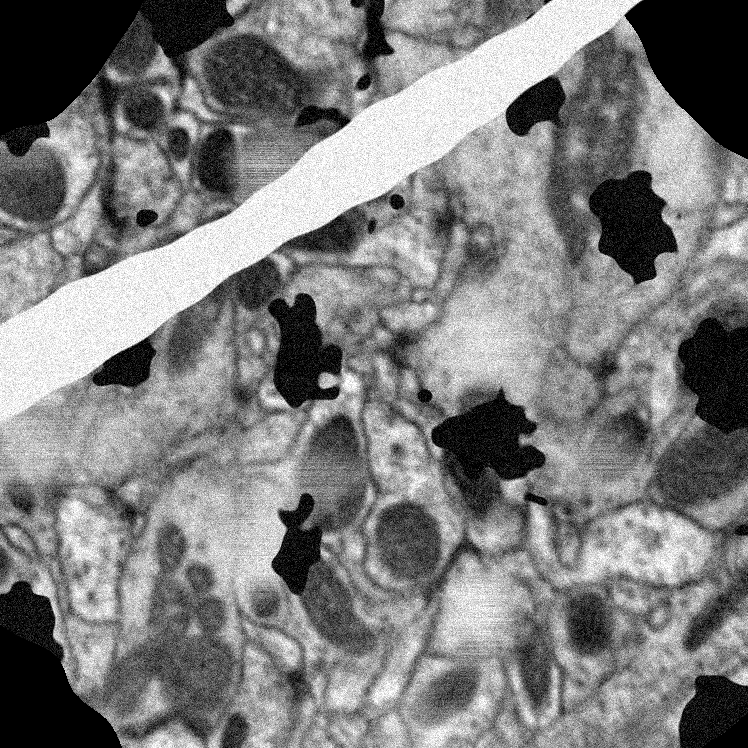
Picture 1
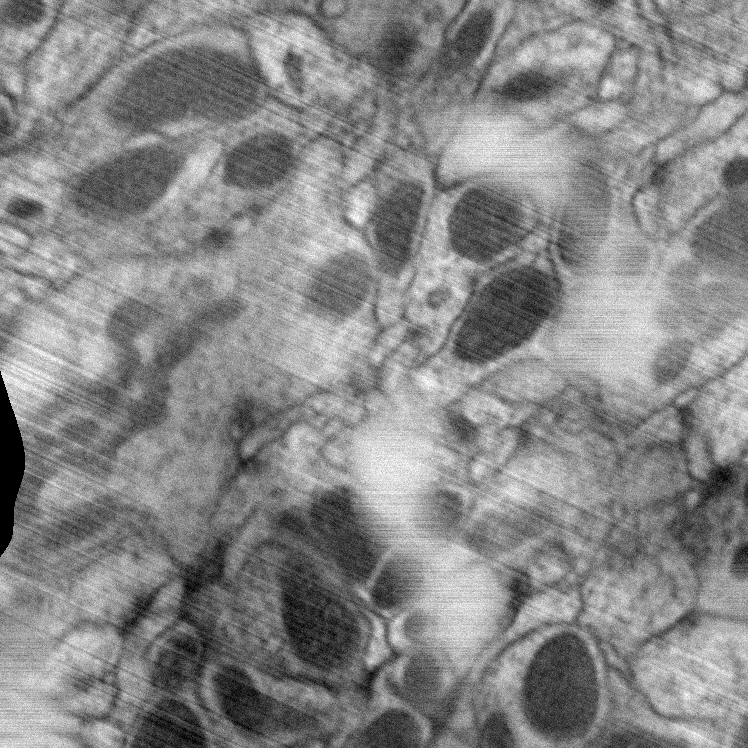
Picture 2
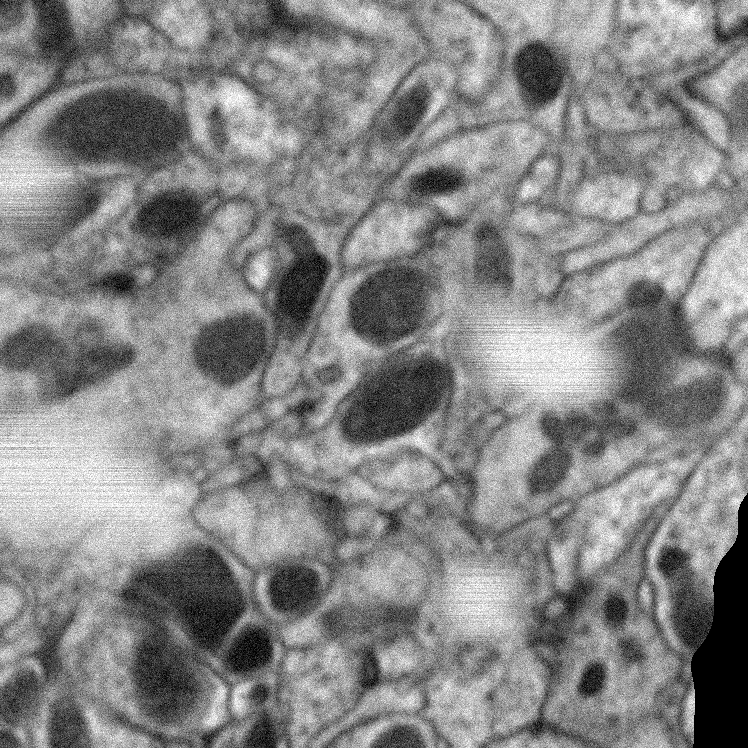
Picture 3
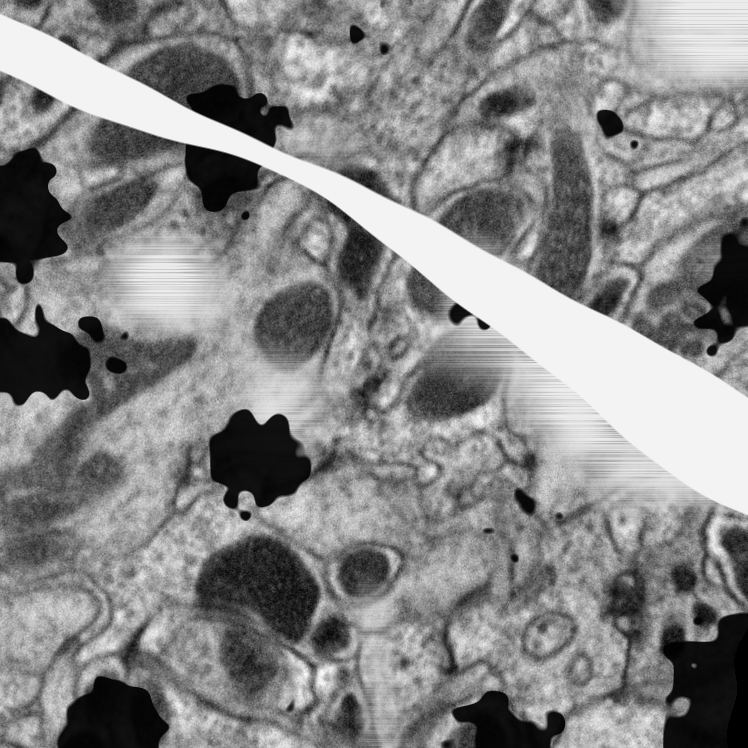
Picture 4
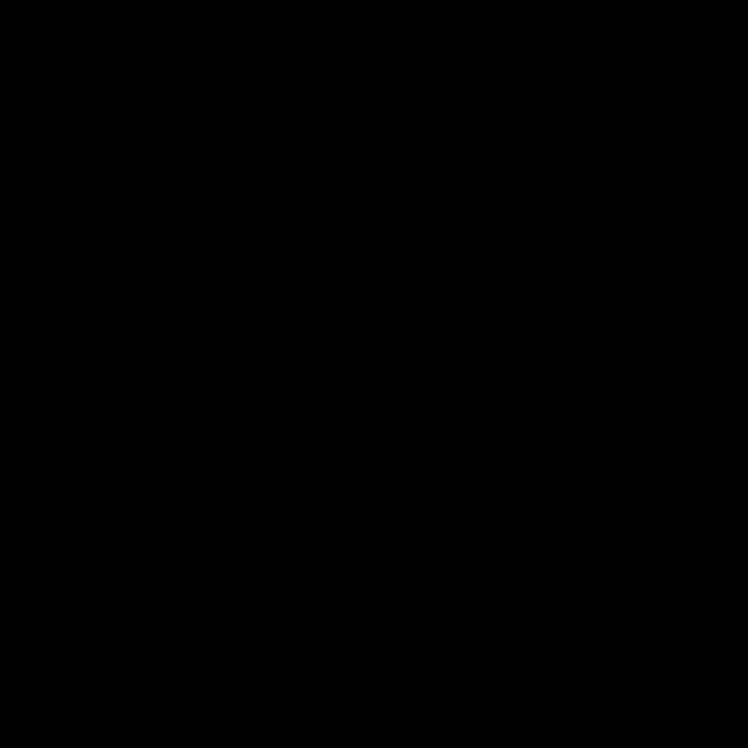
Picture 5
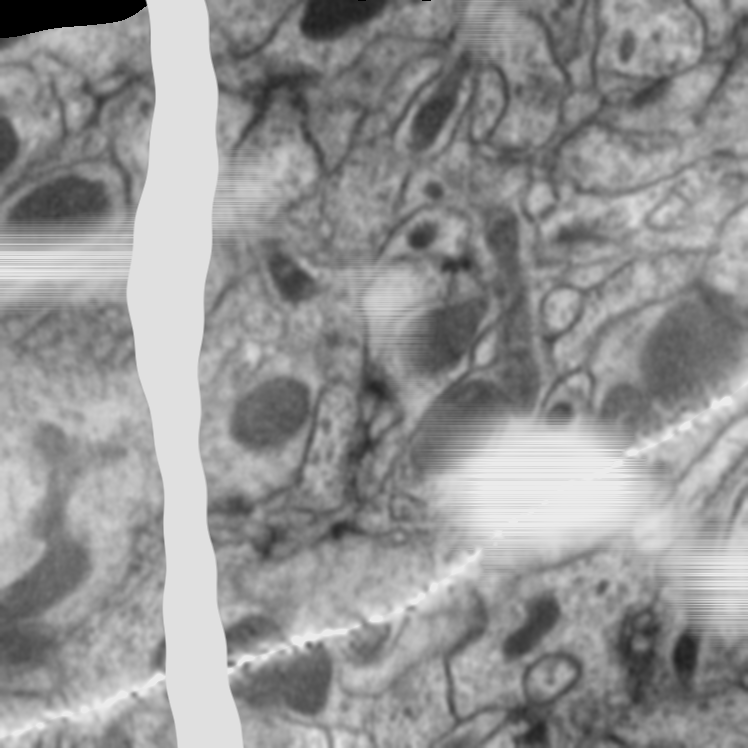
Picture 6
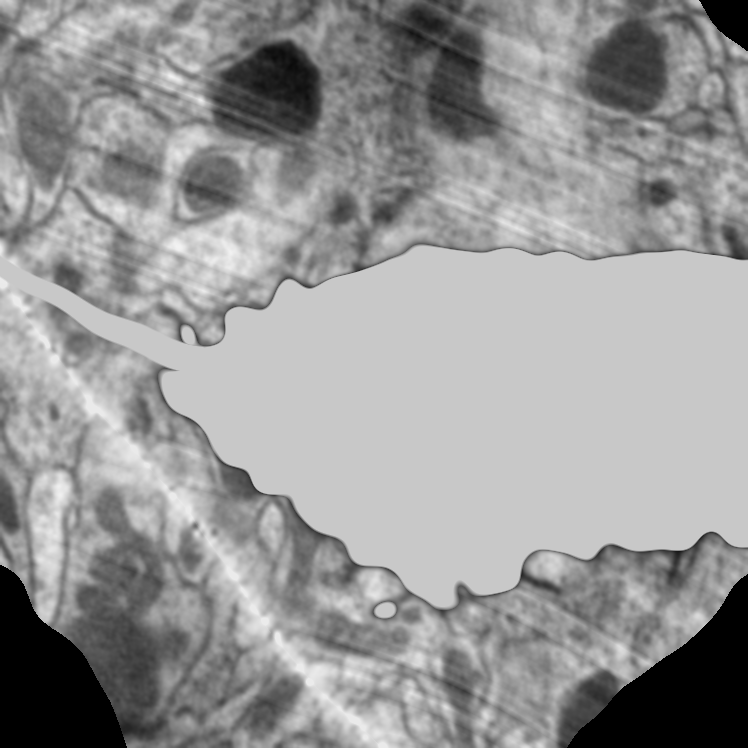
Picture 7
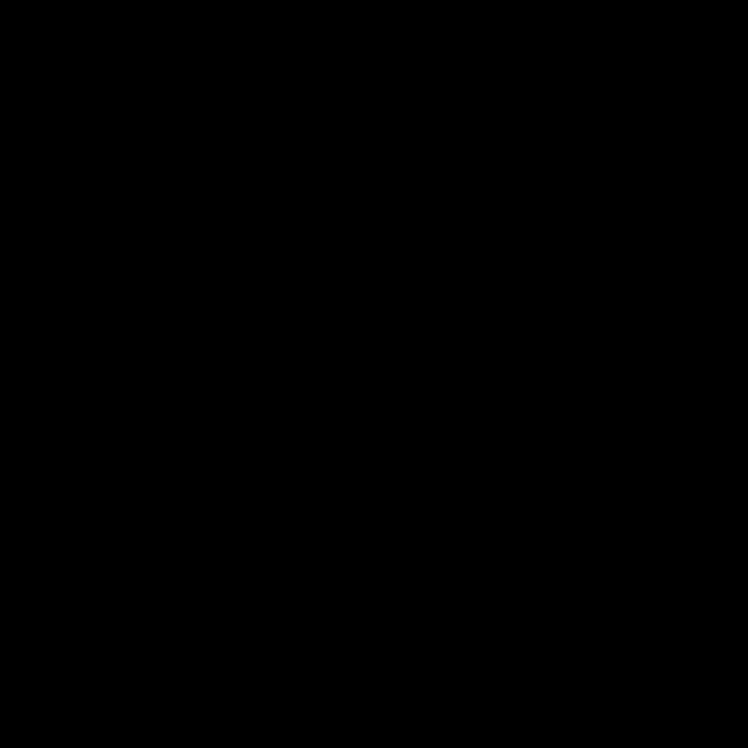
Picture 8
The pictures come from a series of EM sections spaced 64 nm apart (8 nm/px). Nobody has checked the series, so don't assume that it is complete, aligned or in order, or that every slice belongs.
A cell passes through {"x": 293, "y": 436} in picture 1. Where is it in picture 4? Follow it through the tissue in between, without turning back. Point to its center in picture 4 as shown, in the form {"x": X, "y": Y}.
{"x": 481, "y": 453}

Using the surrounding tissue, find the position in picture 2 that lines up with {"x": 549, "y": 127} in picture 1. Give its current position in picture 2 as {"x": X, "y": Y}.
{"x": 112, "y": 459}

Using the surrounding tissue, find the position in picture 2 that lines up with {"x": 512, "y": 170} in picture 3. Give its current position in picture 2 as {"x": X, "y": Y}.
{"x": 590, "y": 68}

